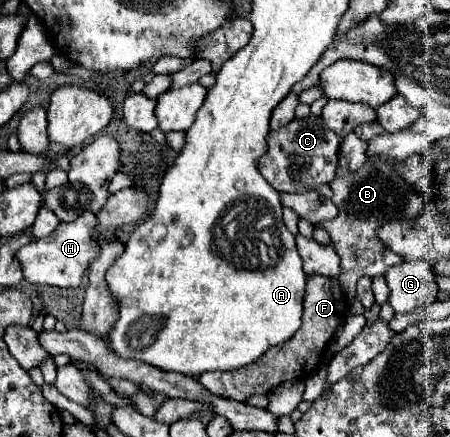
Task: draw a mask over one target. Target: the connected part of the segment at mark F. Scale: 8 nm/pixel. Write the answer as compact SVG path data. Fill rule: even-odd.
M308 275L300 331L288 343L284 343L280 347L272 347L256 363L252 363L248 367L242 367L236 371L226 371L226 373L208 371L208 373L200 375L198 377L200 385L216 397L246 403L248 397L252 397L256 393L268 393L268 391L272 391L272 387L278 387L286 381L306 379L320 365L322 355L324 355L326 347L330 345L328 341L332 341L336 329L344 323L346 307L348 307L348 301L338 285L338 279L322 277L322 275Z

